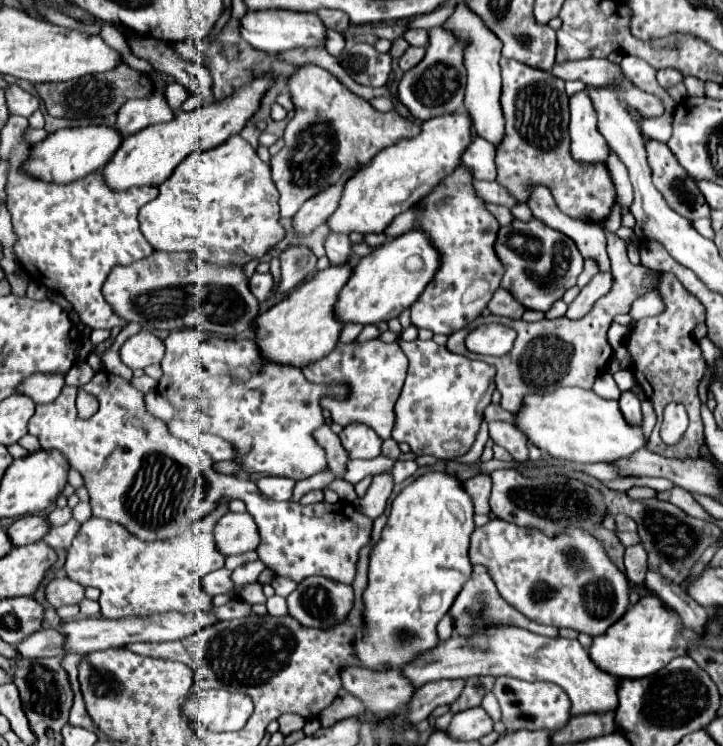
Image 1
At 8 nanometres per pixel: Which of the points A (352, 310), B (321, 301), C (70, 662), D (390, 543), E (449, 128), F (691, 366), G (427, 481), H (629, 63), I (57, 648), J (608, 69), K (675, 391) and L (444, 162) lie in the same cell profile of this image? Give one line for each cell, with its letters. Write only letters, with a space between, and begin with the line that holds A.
A
B
C
D G
E L
F K
H
I
J

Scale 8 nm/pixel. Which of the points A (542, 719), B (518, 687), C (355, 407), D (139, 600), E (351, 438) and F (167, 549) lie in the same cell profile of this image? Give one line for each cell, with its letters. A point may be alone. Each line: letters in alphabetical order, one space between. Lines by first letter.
A B
C
D F
E

